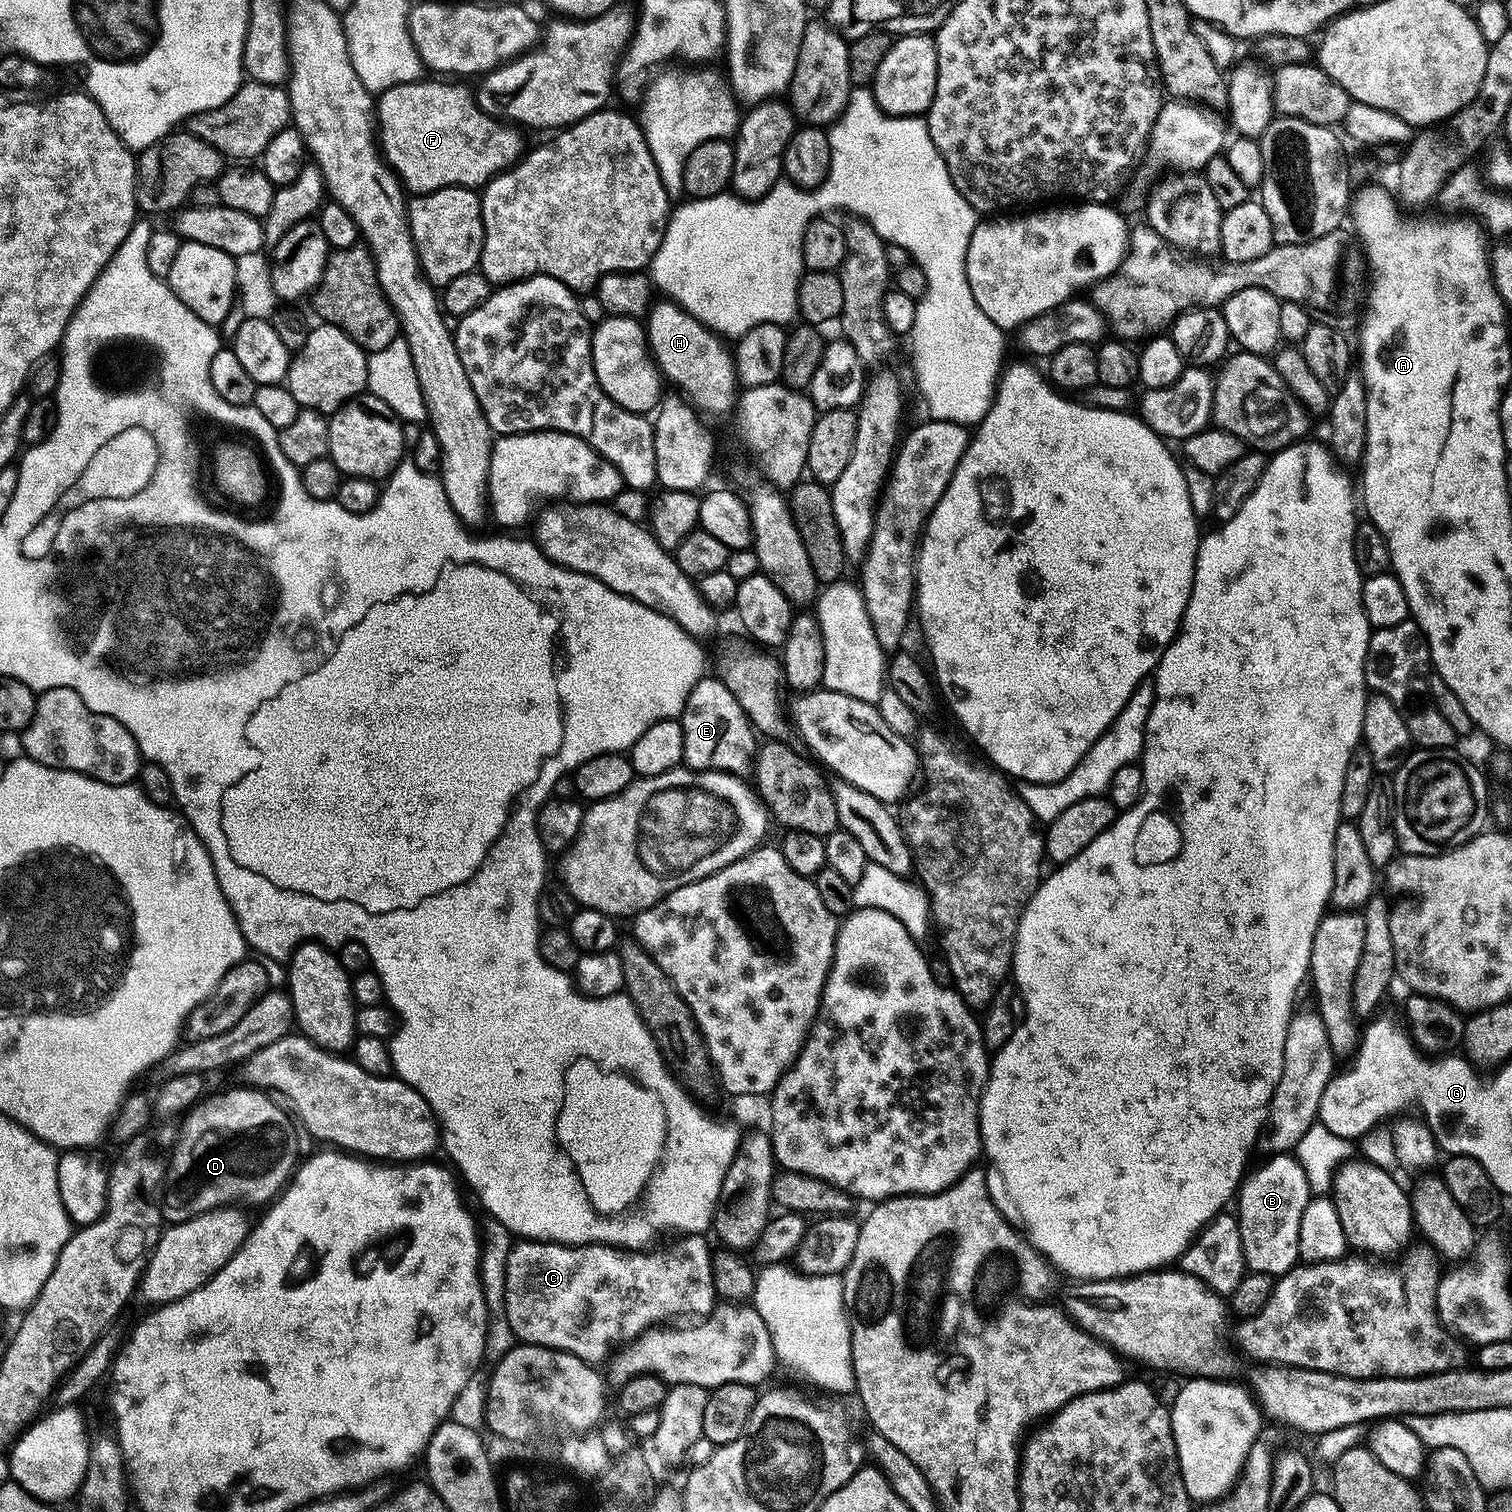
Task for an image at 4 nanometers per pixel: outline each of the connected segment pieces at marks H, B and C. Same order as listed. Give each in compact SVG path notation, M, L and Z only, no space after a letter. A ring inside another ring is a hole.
M664 298L649 307L646 317L648 350L659 368L661 377L668 380L682 393L683 399L692 408L712 416L720 416L737 407L738 379L736 361L723 339L712 332L698 318L694 318L685 308Z
M1272 1154L1265 1164L1245 1175L1240 1181L1240 1233L1242 1234L1242 1254L1248 1272L1261 1272L1277 1278L1300 1260L1298 1250L1298 1225L1302 1222L1302 1210L1306 1210L1310 1199L1310 1189L1306 1170L1292 1154Z
M703 1235L699 1236L684 1236L683 1238L677 1239L680 1240L677 1242L673 1248L668 1248L665 1252L652 1252L656 1250L629 1250L627 1248L614 1248L610 1244L548 1244L544 1240L520 1240L519 1242L513 1243L512 1249L510 1250L510 1258L506 1258L506 1278L504 1279L504 1317L508 1319L508 1325L512 1331L513 1337L521 1344L537 1344L538 1346L546 1346L547 1348L557 1348L563 1352L569 1352L574 1354L580 1360L584 1360L587 1364L593 1366L600 1366L600 1363L615 1350L619 1344L621 1346L627 1345L629 1342L632 1342L639 1338L644 1333L648 1332L653 1326L663 1325L665 1322L672 1322L672 1319L675 1316L696 1316L692 1318L703 1318L716 1307L718 1303L718 1297L716 1291L714 1290L714 1274L712 1273L712 1257L714 1255L713 1249L708 1249L708 1244L704 1241L705 1237Z

